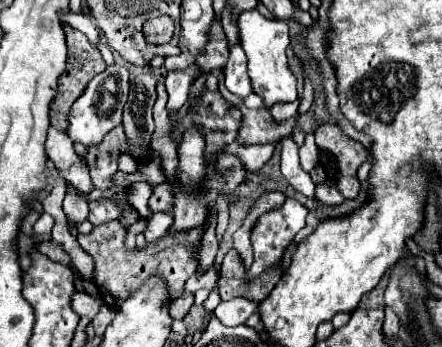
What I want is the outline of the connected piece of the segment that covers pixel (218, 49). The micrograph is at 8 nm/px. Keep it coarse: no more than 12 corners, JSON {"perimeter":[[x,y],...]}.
{"perimeter":[[215,16],[207,56],[199,60],[203,72],[221,70],[229,60],[221,21]]}

